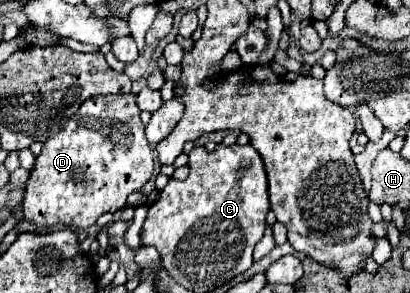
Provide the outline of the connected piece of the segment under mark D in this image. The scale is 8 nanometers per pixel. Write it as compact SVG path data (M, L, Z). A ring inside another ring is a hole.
M135 93L89 97L75 117L71 117L55 137L43 143L43 151L29 173L23 197L23 213L29 223L37 227L57 227L57 223L61 223L75 231L85 231L95 225L99 215L123 209L129 193L139 191L149 181L153 173L153 155L145 139L145 127L141 123L141 111L135 97Z

